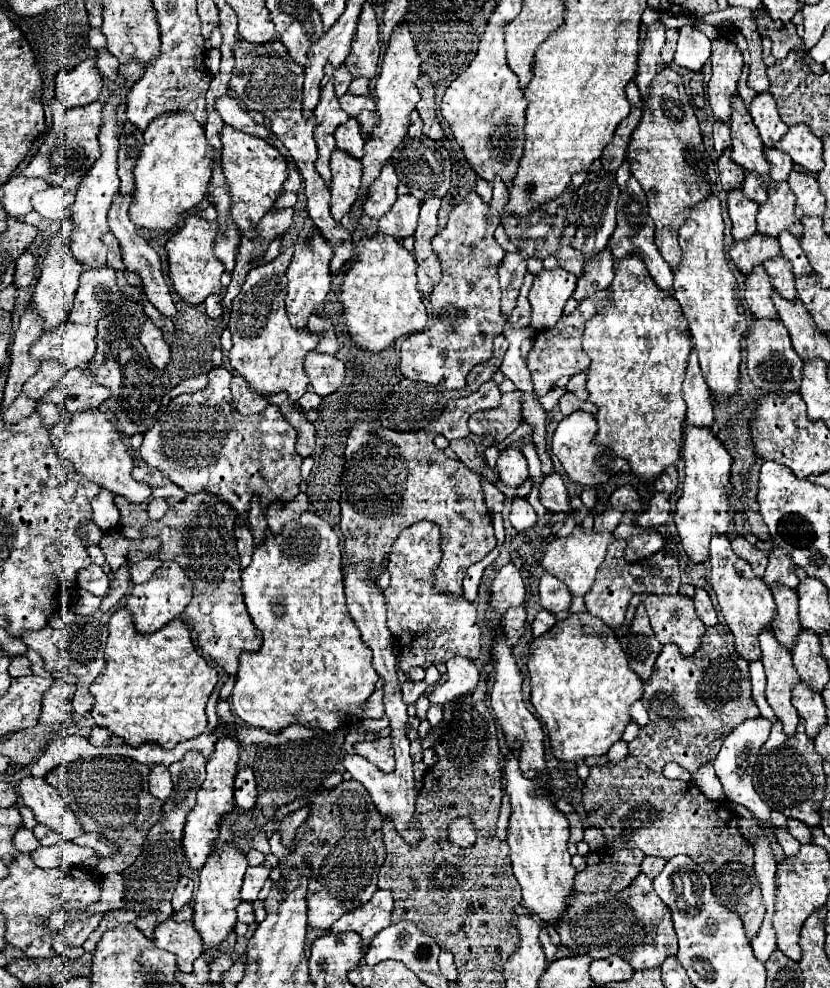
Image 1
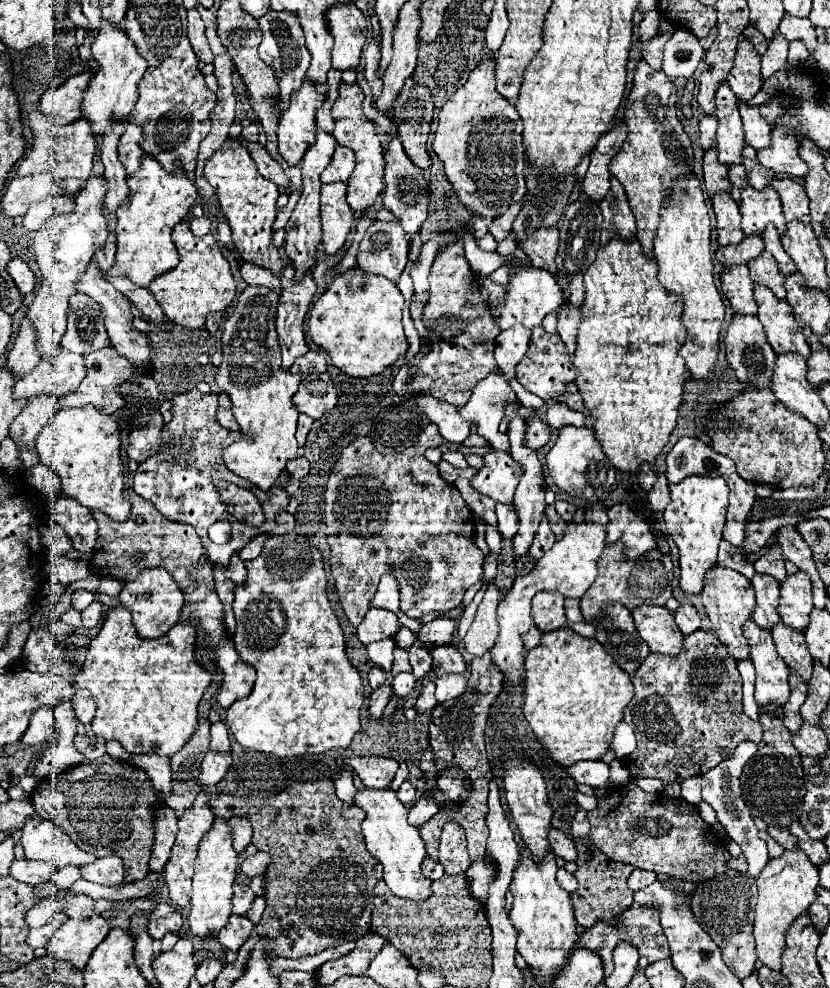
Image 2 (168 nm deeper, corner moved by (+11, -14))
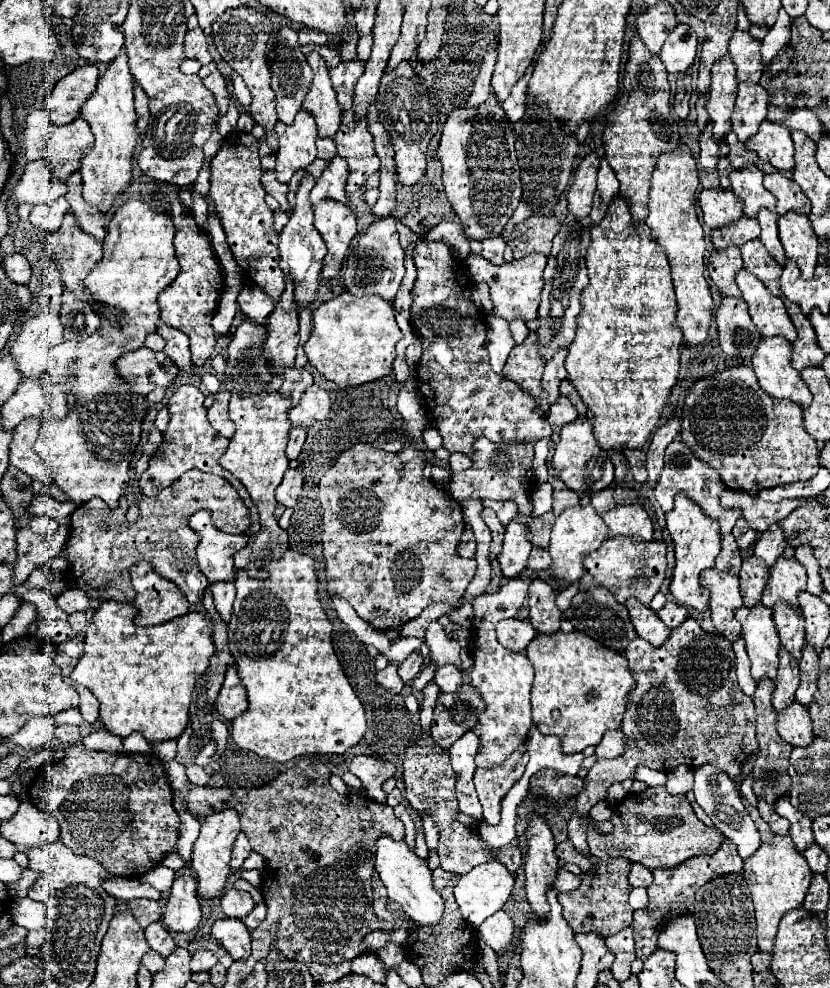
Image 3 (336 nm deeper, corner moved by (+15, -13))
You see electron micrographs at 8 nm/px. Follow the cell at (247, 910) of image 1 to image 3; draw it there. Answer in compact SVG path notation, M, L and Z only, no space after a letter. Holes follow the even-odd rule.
M228 917L218 919L212 925L212 935L222 943L232 959L246 959L250 955L250 931L244 921Z

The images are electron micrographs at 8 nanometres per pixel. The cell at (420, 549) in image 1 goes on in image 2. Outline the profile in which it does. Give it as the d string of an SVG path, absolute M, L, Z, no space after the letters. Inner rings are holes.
M370 608L362 624L358 626L358 638L366 646L384 638L392 638L392 634L396 634L398 628L400 628L400 622L394 612L382 610L382 608Z

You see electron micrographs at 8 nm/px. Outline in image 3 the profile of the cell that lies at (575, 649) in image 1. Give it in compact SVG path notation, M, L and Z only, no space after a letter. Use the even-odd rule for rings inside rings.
M556 631L552 635L540 633L526 649L526 657L536 671L532 721L542 735L556 735L564 753L572 755L584 751L588 745L598 745L604 731L620 727L628 695L634 687L624 655L580 631Z

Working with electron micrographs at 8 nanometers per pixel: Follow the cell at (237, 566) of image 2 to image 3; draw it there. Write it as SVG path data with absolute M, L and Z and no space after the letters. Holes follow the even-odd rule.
M212 583L212 595L214 595L214 605L220 613L220 617L228 623L232 615L232 603L236 597L236 587L232 583Z

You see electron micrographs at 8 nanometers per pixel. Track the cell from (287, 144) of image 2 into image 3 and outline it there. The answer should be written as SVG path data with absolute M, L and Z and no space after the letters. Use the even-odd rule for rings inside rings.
M300 109L292 125L276 123L278 151L276 151L276 177L282 183L288 183L290 177L308 167L316 159L316 123L308 111Z

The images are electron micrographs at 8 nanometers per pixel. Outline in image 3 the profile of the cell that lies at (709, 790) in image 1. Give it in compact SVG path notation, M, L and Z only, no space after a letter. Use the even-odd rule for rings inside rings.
M682 765L682 767L676 767L672 773L668 773L668 783L666 783L666 791L670 795L680 795L680 793L688 793L692 789L692 783L694 783L694 775L692 775L692 769Z

